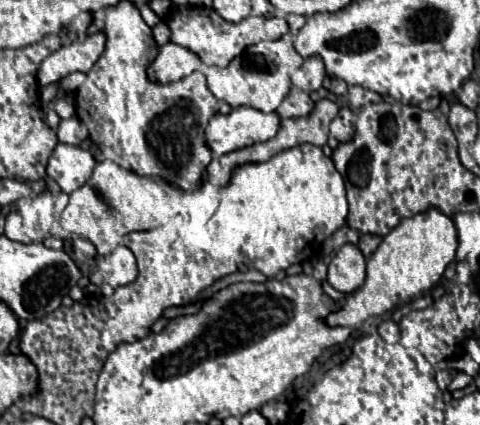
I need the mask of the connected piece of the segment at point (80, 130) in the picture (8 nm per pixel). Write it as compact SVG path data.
M67 118L67 120L61 120L59 128L57 128L57 138L59 142L63 144L71 144L71 146L79 146L85 138L87 138L87 128L85 124L79 120L79 118Z

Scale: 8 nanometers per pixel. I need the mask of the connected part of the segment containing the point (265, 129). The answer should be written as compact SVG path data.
M251 106L235 108L229 114L215 114L205 128L205 144L215 154L229 154L257 142L265 142L279 132L279 116L265 114Z

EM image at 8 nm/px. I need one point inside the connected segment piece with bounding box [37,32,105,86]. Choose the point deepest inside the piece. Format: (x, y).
(78, 57)

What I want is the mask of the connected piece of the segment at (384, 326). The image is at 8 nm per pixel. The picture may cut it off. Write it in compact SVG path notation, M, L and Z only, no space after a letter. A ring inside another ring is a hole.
M383 320L377 330L387 342L397 342L399 340L399 326L393 320Z

